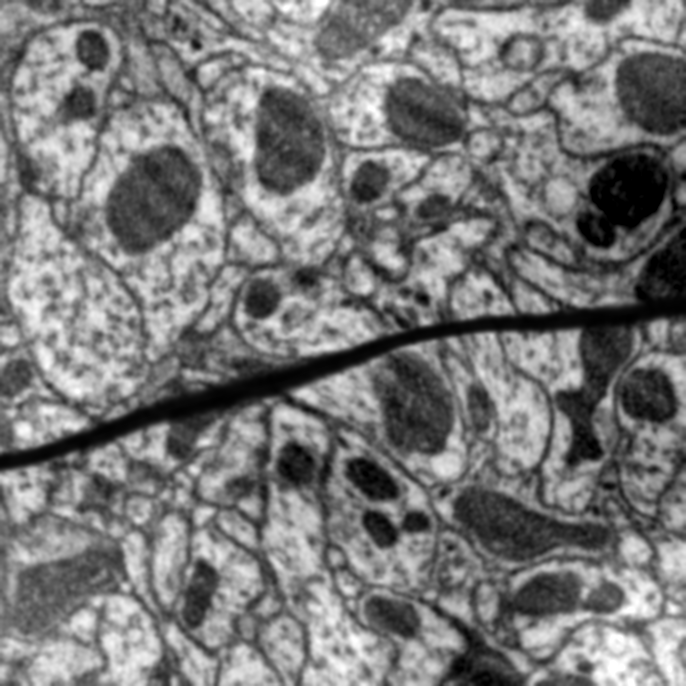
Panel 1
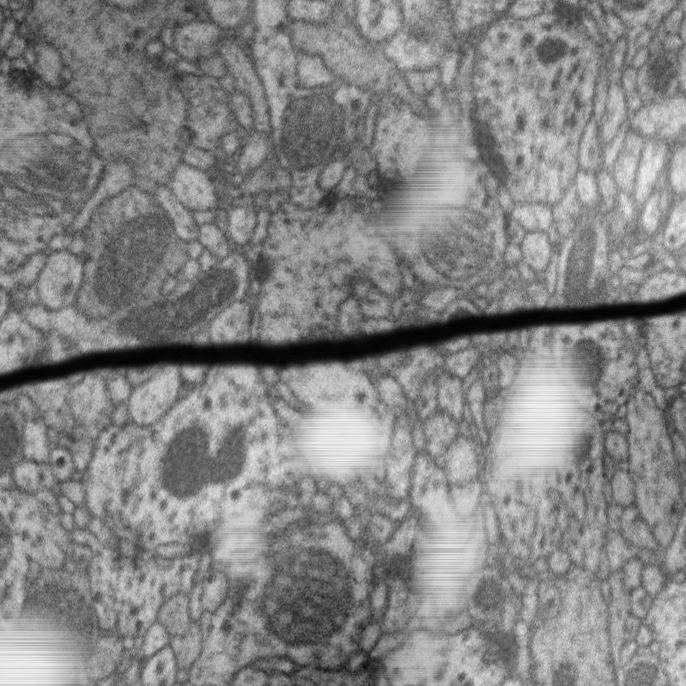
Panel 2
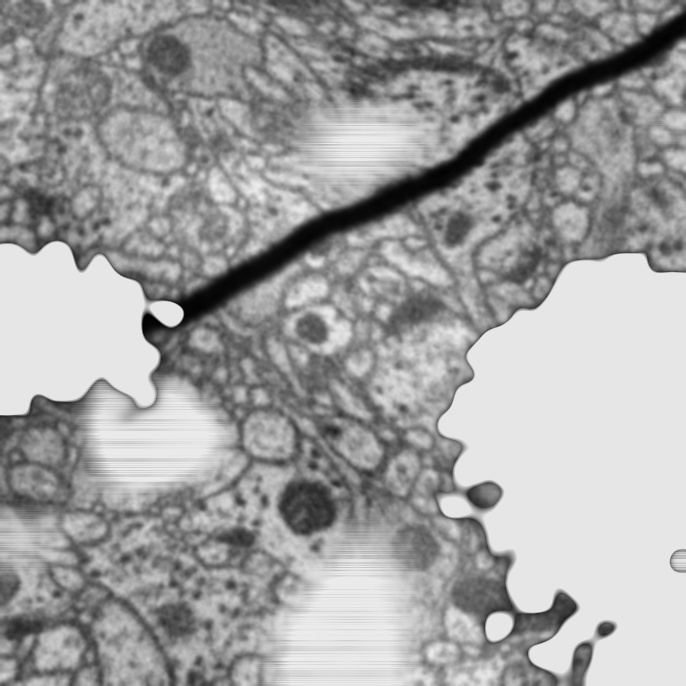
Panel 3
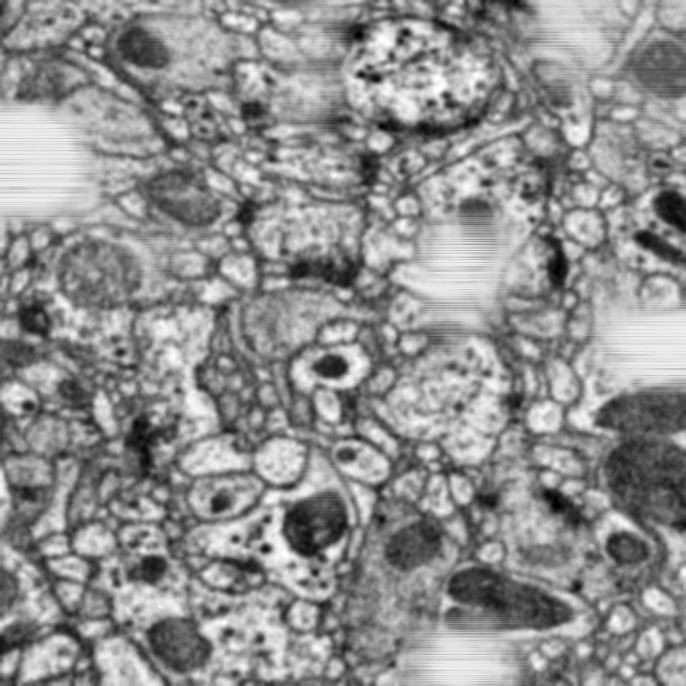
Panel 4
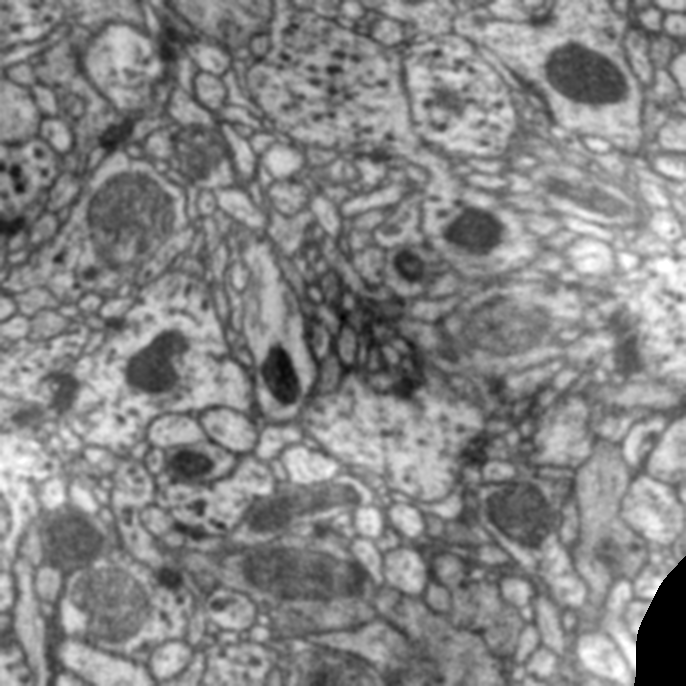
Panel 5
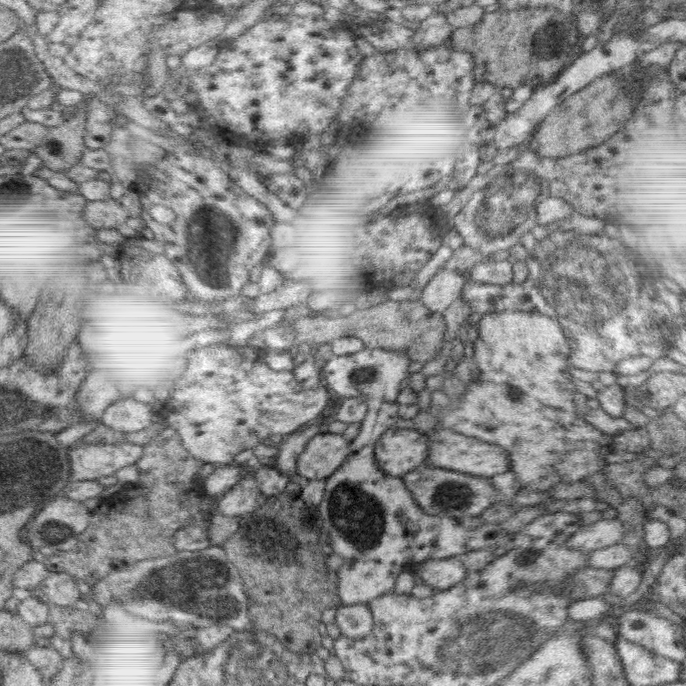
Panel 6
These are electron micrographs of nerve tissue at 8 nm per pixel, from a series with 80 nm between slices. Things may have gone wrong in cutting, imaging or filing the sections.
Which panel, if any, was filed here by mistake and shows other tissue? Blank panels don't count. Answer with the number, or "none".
1

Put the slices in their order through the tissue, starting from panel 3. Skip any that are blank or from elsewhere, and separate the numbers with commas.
3, 4, 6, 5, 2

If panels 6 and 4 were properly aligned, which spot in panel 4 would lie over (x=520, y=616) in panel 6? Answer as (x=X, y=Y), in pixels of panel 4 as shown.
(x=154, y=626)

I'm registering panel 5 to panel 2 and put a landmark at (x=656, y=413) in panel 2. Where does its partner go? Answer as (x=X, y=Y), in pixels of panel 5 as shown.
(x=438, y=10)

